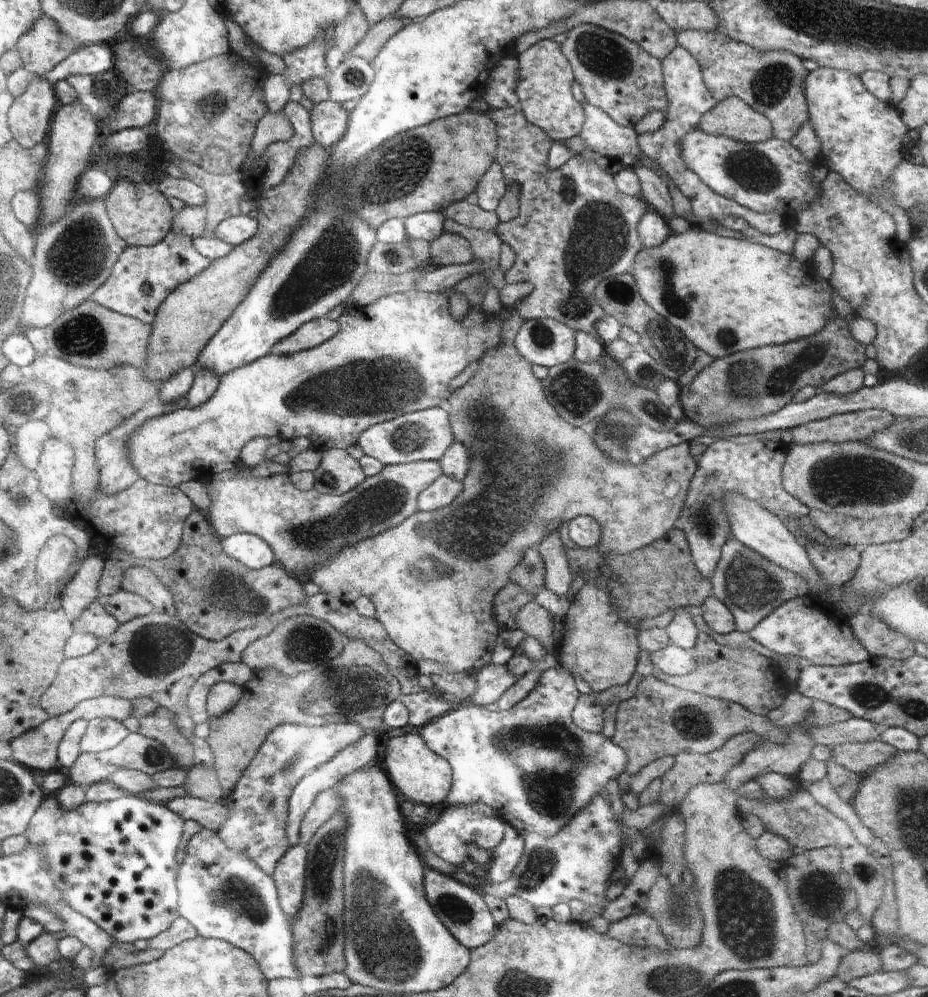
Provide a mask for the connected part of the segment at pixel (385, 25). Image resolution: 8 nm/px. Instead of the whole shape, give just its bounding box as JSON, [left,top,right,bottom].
[344,17,412,64]

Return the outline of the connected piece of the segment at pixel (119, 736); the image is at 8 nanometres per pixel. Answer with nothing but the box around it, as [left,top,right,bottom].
[80,719,129,752]

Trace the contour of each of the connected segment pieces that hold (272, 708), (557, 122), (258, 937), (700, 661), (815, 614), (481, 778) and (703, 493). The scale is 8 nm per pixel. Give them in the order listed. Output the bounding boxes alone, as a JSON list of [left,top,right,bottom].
[[205,640,400,797],[515,39,585,142],[176,829,300,980],[654,632,790,716],[750,595,870,665],[419,665,628,836],[676,436,809,578]]

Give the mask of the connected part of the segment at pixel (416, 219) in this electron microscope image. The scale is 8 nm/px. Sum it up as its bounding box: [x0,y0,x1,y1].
[403,211,445,243]

